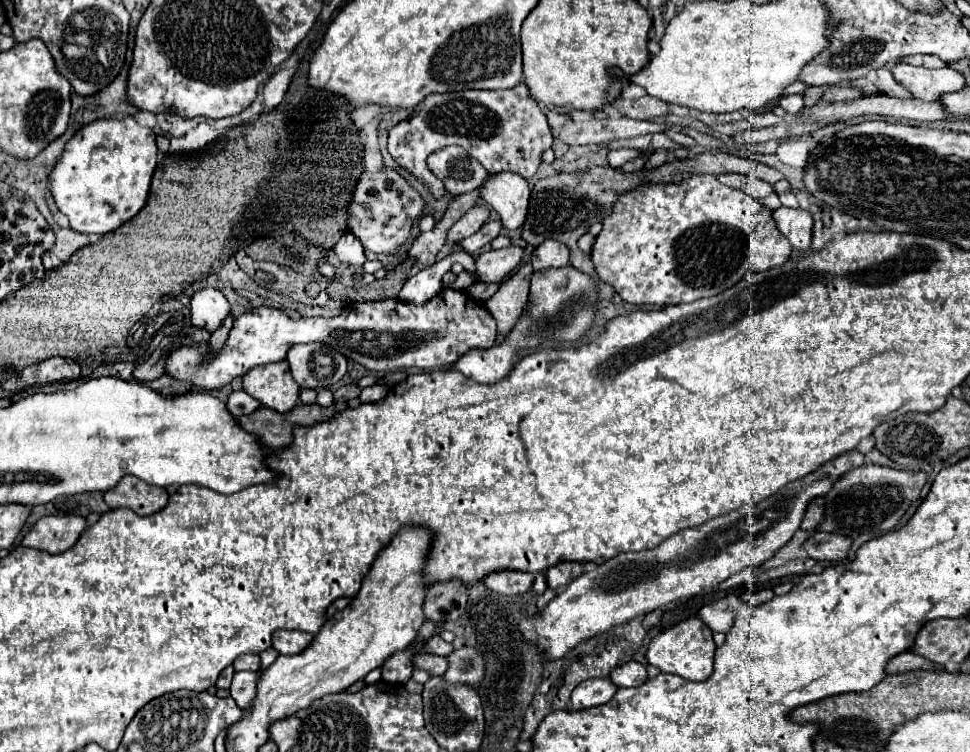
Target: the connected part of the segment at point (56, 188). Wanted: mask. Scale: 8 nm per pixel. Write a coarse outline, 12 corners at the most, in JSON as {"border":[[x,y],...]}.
{"border":[[95,119],[53,171],[55,205],[105,235],[145,205],[155,133]]}

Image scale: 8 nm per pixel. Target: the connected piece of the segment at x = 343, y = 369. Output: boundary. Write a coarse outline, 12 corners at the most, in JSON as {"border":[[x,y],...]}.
{"border":[[323,343],[287,353],[301,389],[325,389],[347,373],[347,359]]}

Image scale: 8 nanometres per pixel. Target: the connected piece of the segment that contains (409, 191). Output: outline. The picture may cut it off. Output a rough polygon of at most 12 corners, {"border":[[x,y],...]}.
{"border":[[391,167],[363,171],[347,229],[375,255],[395,253],[425,199]]}

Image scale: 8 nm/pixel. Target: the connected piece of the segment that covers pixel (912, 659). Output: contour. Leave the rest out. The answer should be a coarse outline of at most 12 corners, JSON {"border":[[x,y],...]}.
{"border":[[903,651],[887,661],[885,673],[925,669],[929,661]]}

